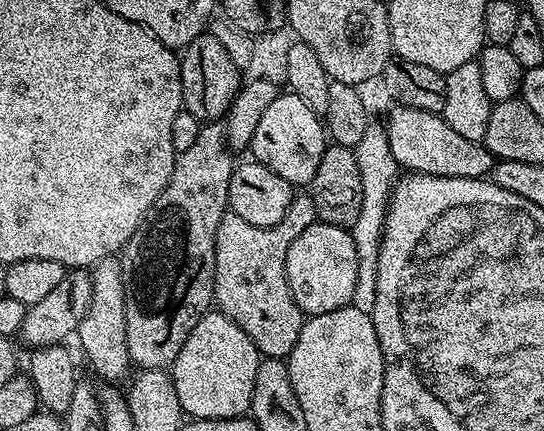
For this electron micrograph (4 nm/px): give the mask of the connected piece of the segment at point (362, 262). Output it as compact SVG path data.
M370 122L367 133L363 133L363 141L359 141L359 145L355 148L355 161L359 165L359 177L363 181L363 205L359 209L359 217L351 228L355 253L359 257L359 277L355 281L352 306L372 312L375 305L377 258L381 248L381 234L385 232L385 213L389 209L389 197L393 194L393 185L399 178L398 165L393 160L387 133L380 122Z

